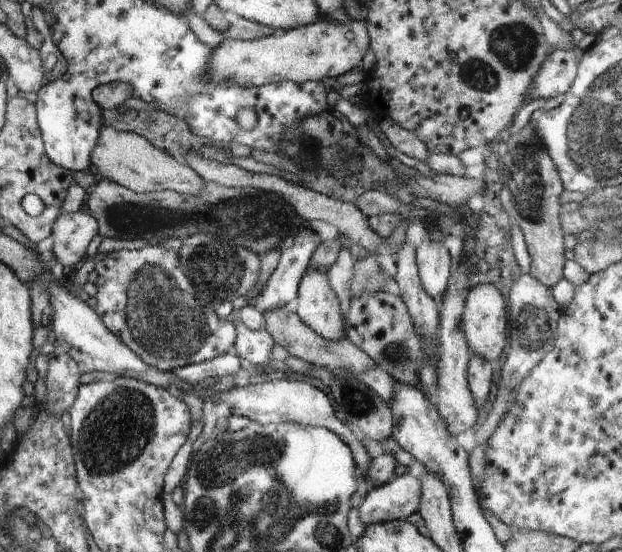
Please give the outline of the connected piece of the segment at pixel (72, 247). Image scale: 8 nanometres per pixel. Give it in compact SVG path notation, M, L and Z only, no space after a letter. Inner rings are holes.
M84 208L76 212L63 212L58 215L57 221L53 225L51 234L51 251L54 263L61 263L63 267L73 267L79 261L83 261L86 255L87 246L98 234L98 221Z

